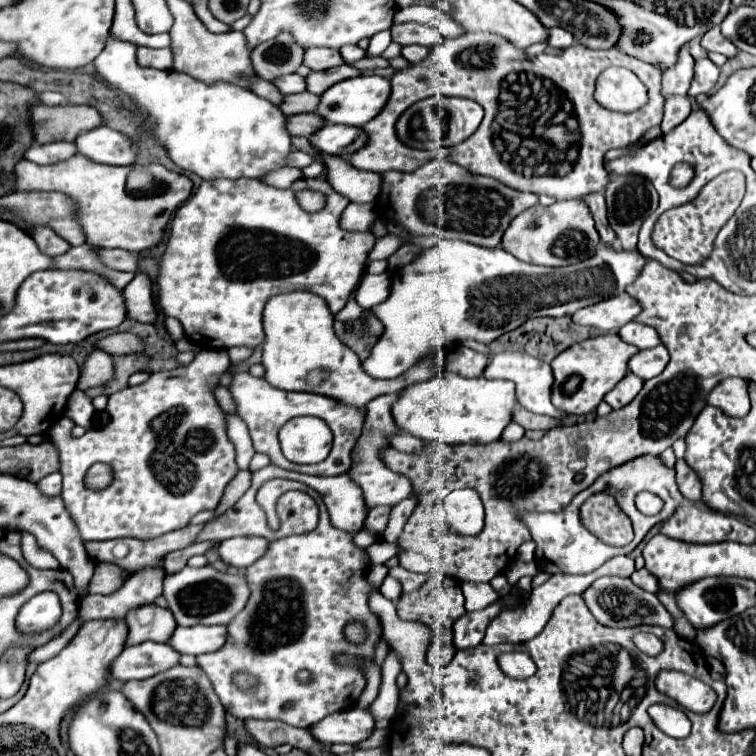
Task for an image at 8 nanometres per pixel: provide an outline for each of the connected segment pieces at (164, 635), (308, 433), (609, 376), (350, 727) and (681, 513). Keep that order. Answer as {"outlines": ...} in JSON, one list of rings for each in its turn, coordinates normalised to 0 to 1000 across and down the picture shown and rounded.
{"outlines":[[[[187,800],[187,806],[173,806],[165,821],[171,827],[168,853],[181,853],[189,848],[221,851],[234,829],[229,811],[210,800]]],[[[396,550],[374,562],[369,583],[374,602],[393,614],[422,612],[439,593],[440,575],[423,553]]],[[[798,440],[750,459],[729,480],[734,499],[729,515],[731,536],[747,549],[776,549],[787,544],[800,520],[806,520],[829,496],[829,478],[843,464],[843,459],[821,451],[816,440]]],[[[470,935],[427,948],[419,959],[411,962],[411,970],[425,983],[470,985],[475,980],[483,980],[495,962],[496,954],[491,940]]],[[[903,663],[896,671],[896,676],[874,694],[874,705],[885,708],[890,713],[911,716],[911,718],[951,718],[951,716],[975,716],[975,718],[983,718],[983,721],[999,718],[999,700],[996,697],[980,692],[978,687],[972,687],[967,681],[948,679],[946,673],[938,673],[927,663]]]]}

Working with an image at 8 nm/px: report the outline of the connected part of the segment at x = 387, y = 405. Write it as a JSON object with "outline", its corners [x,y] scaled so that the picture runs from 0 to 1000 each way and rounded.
{"outline":[[[504,522],[504,525],[485,533],[485,552],[483,552],[483,562],[480,562],[480,575],[475,578],[475,586],[470,589],[470,604],[467,604],[470,612],[462,620],[462,631],[480,647],[480,657],[483,657],[483,665],[488,673],[504,671],[504,668],[520,671],[544,655],[541,634],[515,623],[507,615],[507,610],[501,607],[501,594],[515,589],[512,578],[517,573],[528,573],[528,567],[520,560],[520,552],[517,552],[517,536],[522,528],[525,528],[525,522]]]}

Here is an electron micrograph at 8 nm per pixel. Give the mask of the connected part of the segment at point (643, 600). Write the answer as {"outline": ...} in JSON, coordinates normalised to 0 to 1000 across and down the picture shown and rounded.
{"outline":[[[803,761],[792,763],[774,779],[769,787],[784,816],[806,829],[845,829],[845,827],[872,827],[872,829],[885,829],[893,832],[890,813],[880,806],[880,800],[872,798],[872,792],[864,784],[851,782],[848,776],[837,774],[832,763],[816,763],[816,761]]]}

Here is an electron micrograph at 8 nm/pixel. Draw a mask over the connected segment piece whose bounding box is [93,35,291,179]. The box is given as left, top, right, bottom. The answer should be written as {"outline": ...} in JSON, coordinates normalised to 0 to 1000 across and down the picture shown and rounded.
{"outline":[[[144,46],[139,65],[123,81],[126,97],[149,118],[165,123],[176,139],[194,152],[200,160],[202,184],[221,200],[224,210],[245,226],[261,229],[266,237],[319,237],[319,234],[345,234],[358,224],[374,221],[377,208],[385,200],[385,181],[377,173],[377,152],[353,131],[337,126],[335,120],[300,112],[300,107],[271,110],[229,91],[187,89],[179,75],[179,60],[149,52]]]}

